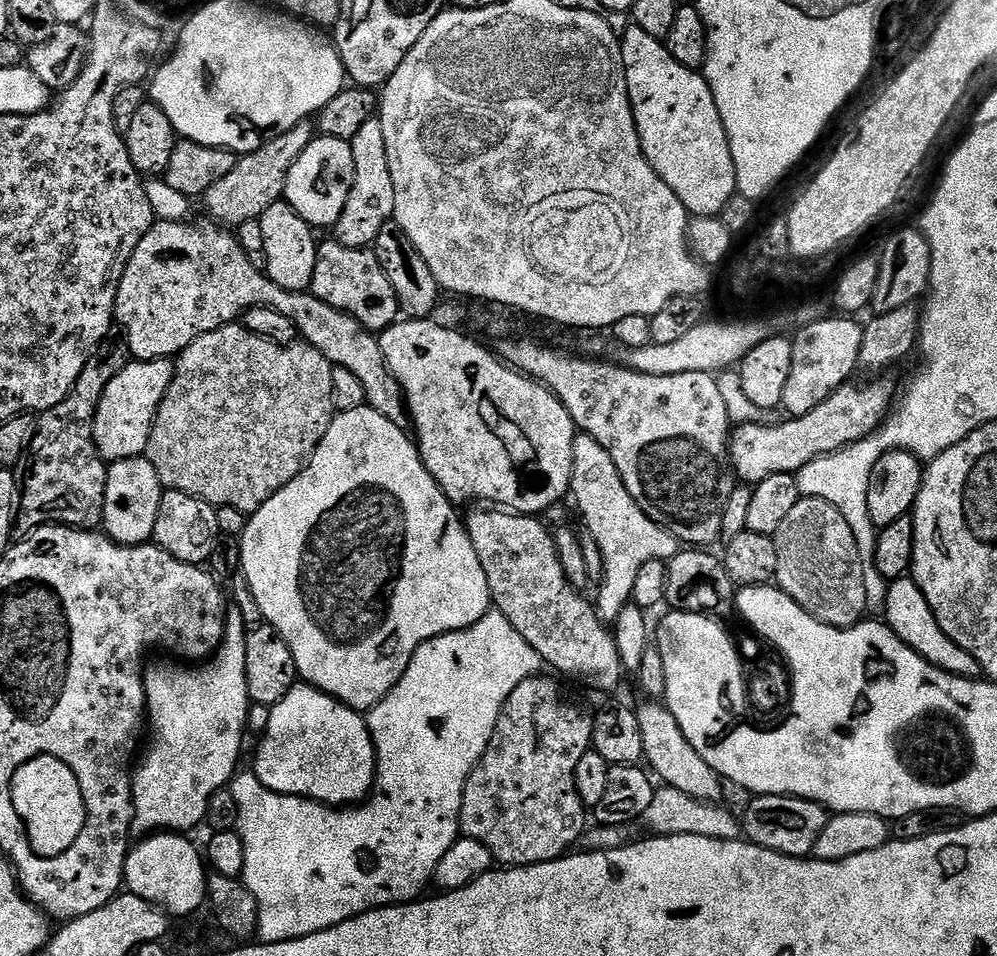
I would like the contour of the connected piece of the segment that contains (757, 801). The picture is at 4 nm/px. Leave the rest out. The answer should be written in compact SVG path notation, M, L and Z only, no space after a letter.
M753 795L749 800L752 801L745 806L744 816L742 812L742 832L751 843L787 856L808 858L815 853L818 834L826 830L826 822L830 818L823 804L790 795Z

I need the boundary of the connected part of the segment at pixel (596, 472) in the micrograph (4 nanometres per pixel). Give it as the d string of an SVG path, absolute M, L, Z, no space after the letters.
M587 434L577 435L574 442L574 462L572 463L572 486L570 489L571 499L576 499L576 508L580 511L580 516L584 519L583 527L598 542L598 550L602 550L602 562L604 563L604 577L598 582L600 593L594 596L596 613L605 622L614 622L622 614L624 607L629 604L634 590L634 578L638 578L638 570L646 566L646 562L655 560L670 561L675 558L677 552L681 551L682 545L675 536L671 536L658 522L654 522L630 498L630 490L626 490L626 482L618 474L614 466L614 458L598 442Z

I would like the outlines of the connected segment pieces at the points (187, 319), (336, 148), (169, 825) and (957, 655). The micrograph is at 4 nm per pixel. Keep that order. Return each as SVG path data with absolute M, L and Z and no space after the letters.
M182 220L153 223L142 242L138 242L122 274L114 320L118 328L124 331L123 343L137 361L175 358L186 350L186 346L190 346L190 342L202 338L202 334L210 334L222 326L237 323L251 308L273 308L294 322L303 343L314 346L314 350L321 352L333 366L350 370L350 374L362 382L367 407L378 410L378 414L382 414L382 418L387 418L389 422L394 422L394 426L402 429L409 427L408 401L404 398L404 388L394 378L386 362L386 354L382 354L377 333L366 330L358 318L350 318L350 314L334 310L334 306L326 306L326 302L312 295L311 291L290 293L282 290L282 286L278 286L261 269L252 265L250 258L246 258L246 250L242 250L239 239L233 233L232 236L228 233L231 231L220 226L199 228L192 223Z
M317 135L310 142L310 146L302 150L298 162L290 166L283 199L313 229L331 229L338 222L338 218L342 218L342 210L346 210L350 186L354 186L354 154L351 143L333 136Z
M229 607L228 620L224 624L224 641L220 643L220 648L207 662L197 663L195 666L185 666L180 662L172 662L176 664L152 664L147 665L144 672L144 699L146 701L146 724L152 728L152 741L143 749L144 761L135 765L132 774L132 832L137 837L144 838L149 834L188 834L191 828L196 828L199 824L205 823L208 807L210 806L210 798L214 798L214 794L218 791L227 789L233 776L237 775L238 767L236 763L240 760L240 751L244 748L244 736L246 737L246 729L248 727L248 709L250 701L248 699L248 687L246 686L246 638L250 631L249 625L244 623L242 614L235 608Z
M901 578L893 580L887 585L888 593L884 596L884 616L888 627L910 646L910 650L918 653L923 660L946 670L955 676L965 676L971 680L977 679L981 675L978 662L958 646L958 642L950 642L946 634L942 634L942 626L938 626L938 618L934 618L934 610L930 610L930 602L926 602L926 594L911 578Z

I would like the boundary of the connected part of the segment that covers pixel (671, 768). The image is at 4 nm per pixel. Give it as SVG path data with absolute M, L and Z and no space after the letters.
M660 702L647 703L635 709L638 726L642 729L642 746L647 767L657 777L660 775L664 779L661 781L667 787L682 790L682 794L690 794L690 798L709 802L719 801L722 777L704 761L698 750L694 750L694 746L690 746L690 742L686 742L682 726L678 726L674 714L668 707Z

